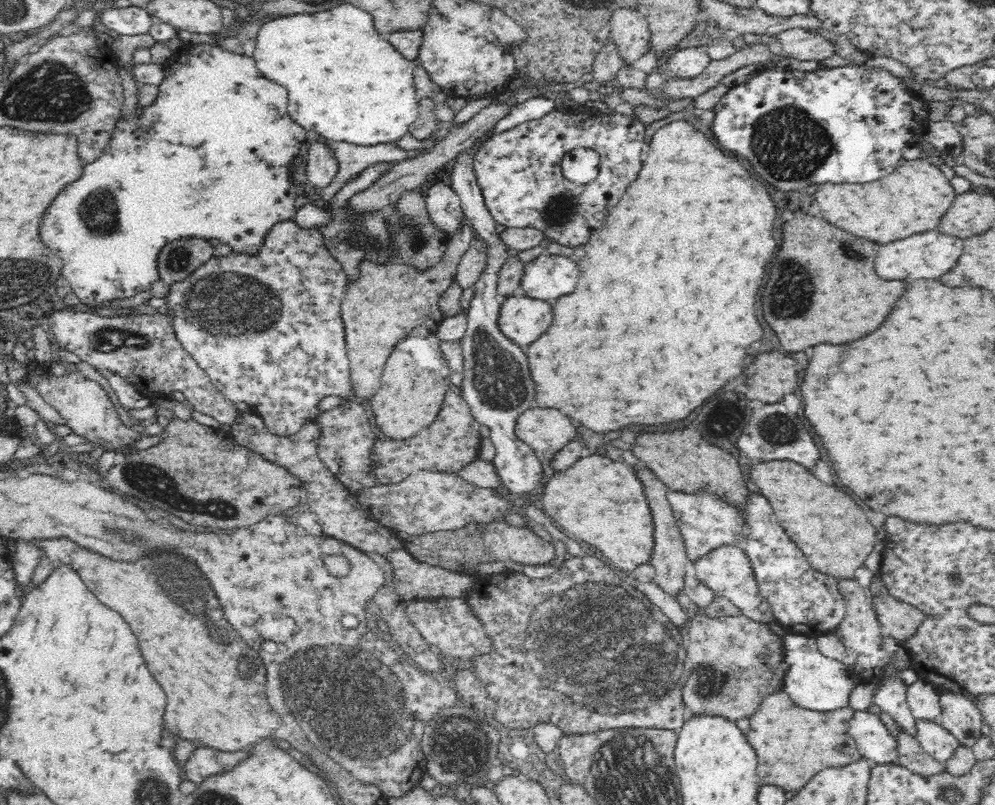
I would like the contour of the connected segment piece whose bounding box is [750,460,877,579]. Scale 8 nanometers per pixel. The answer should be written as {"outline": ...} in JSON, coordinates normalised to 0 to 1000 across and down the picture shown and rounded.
{"outline":[[[792,571],[757,575],[754,593],[776,626],[784,653],[808,686],[807,689],[820,711],[841,719],[858,719],[858,711],[868,701],[881,671],[880,661],[876,661],[872,646],[868,646],[868,636],[852,614],[826,601],[806,579]]]}

